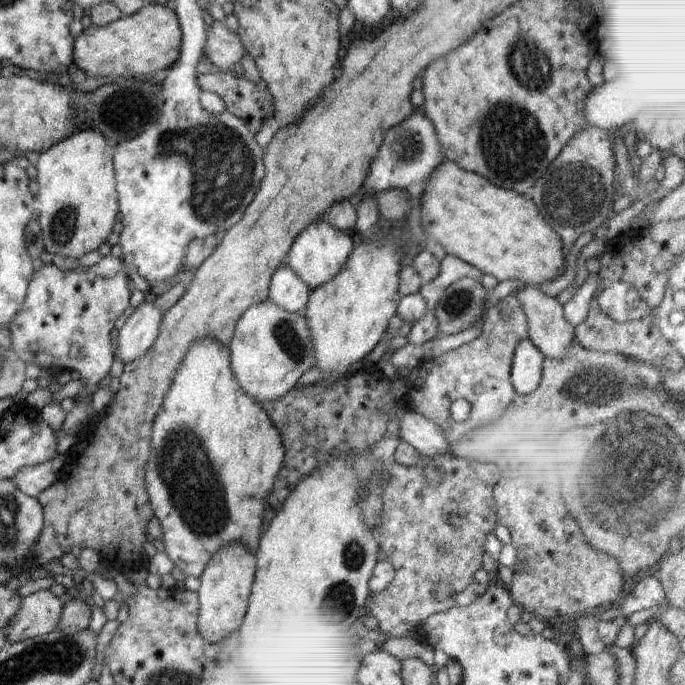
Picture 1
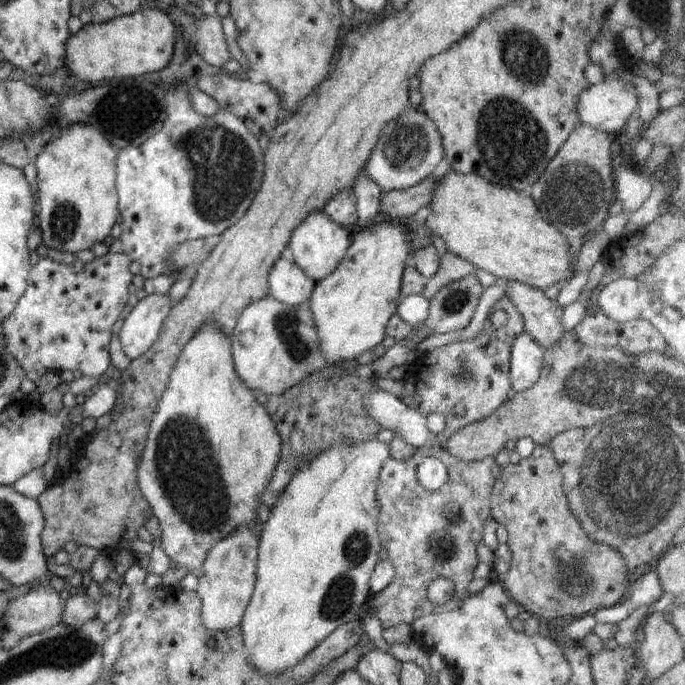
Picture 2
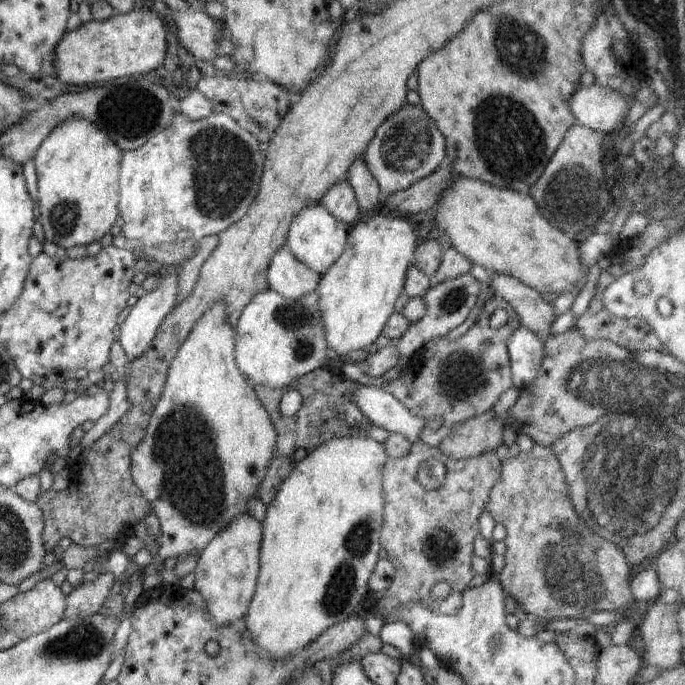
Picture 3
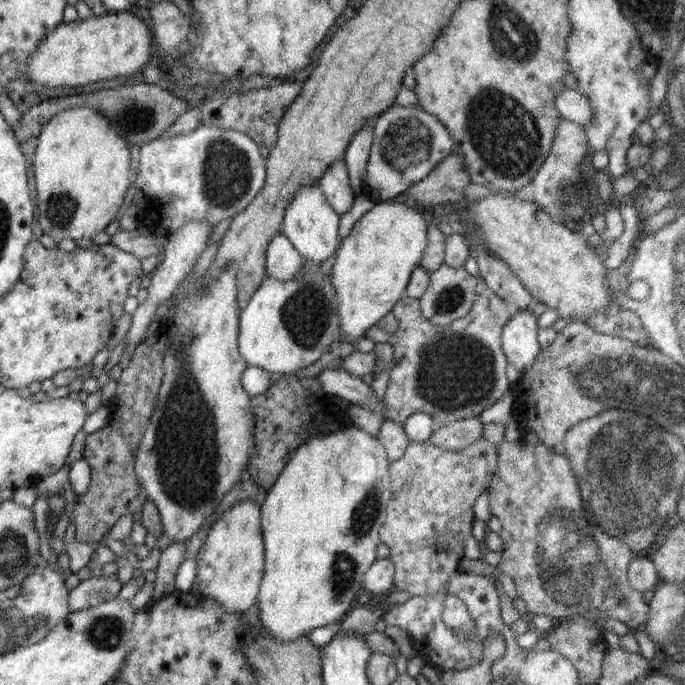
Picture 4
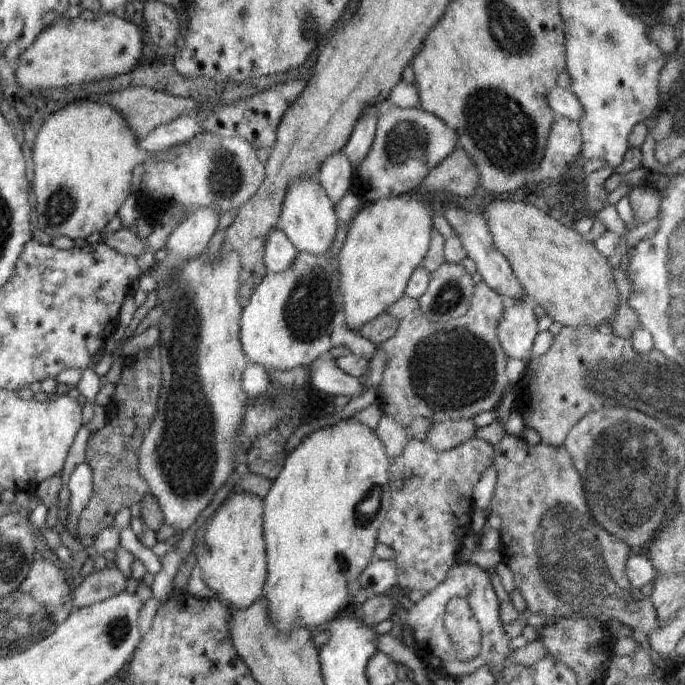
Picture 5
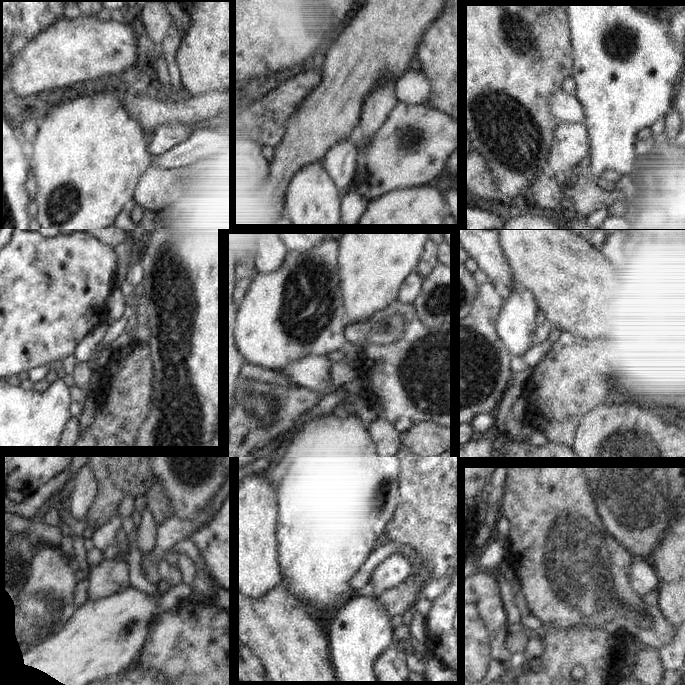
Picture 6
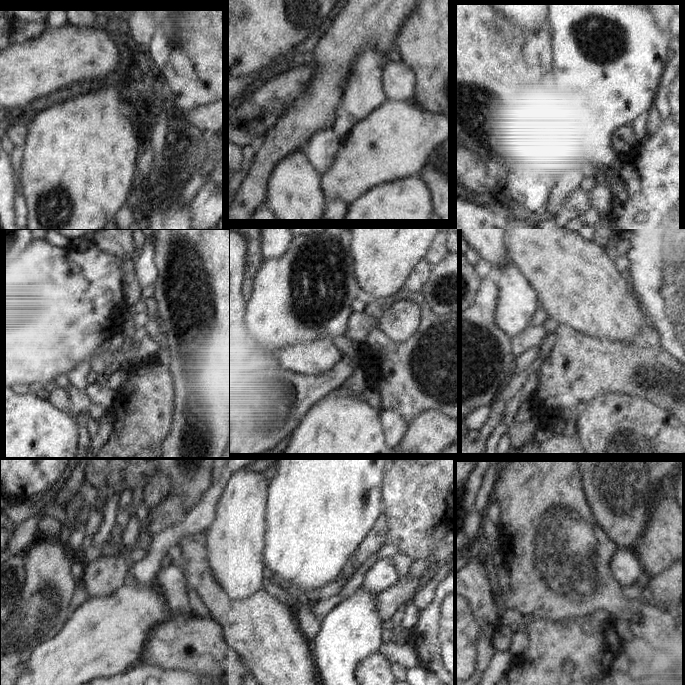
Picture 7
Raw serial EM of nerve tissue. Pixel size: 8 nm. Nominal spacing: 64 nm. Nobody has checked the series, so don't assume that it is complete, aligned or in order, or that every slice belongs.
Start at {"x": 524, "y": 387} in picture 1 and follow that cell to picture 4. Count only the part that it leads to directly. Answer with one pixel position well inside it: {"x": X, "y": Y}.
{"x": 519, "y": 340}

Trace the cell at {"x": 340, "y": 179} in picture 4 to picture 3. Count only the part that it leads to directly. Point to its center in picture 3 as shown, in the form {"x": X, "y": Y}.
{"x": 341, "y": 201}

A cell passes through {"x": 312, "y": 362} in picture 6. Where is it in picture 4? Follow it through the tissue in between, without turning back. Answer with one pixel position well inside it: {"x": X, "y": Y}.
{"x": 337, "y": 382}

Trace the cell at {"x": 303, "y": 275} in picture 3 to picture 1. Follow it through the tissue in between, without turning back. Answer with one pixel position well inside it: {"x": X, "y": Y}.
{"x": 287, "y": 290}

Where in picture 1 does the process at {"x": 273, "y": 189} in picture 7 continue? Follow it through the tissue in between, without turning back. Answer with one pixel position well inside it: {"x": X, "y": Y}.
{"x": 319, "y": 253}

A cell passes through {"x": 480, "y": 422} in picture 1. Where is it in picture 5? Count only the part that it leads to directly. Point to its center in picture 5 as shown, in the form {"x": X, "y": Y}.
{"x": 453, "y": 370}

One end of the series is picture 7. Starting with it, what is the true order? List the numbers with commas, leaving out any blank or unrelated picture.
7, 6, 5, 4, 3, 2, 1

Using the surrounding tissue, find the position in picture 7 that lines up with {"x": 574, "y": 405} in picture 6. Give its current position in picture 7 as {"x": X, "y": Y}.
{"x": 575, "y": 399}

